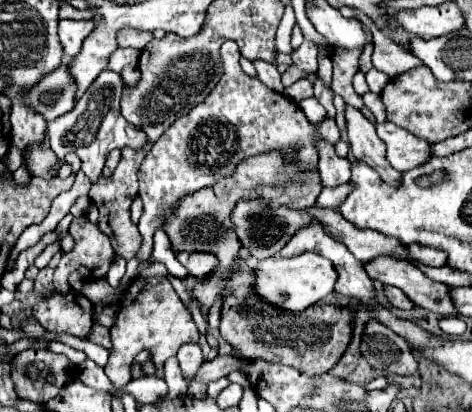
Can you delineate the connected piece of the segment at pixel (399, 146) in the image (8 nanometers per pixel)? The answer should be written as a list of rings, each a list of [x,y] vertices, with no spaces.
[[[386,122],[386,124],[376,124],[380,140],[388,148],[388,162],[392,168],[398,172],[406,172],[412,168],[418,168],[426,164],[432,158],[432,146],[428,140],[418,138],[410,134],[408,130]]]

